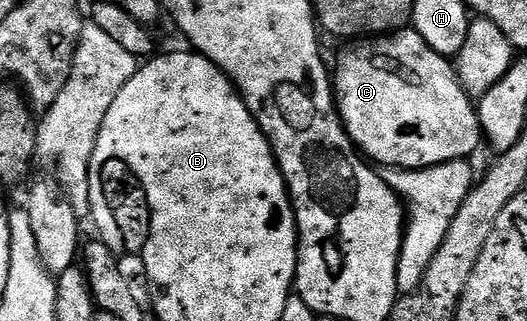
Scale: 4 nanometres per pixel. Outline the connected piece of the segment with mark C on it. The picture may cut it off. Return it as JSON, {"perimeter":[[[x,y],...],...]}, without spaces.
{"perimeter":[[[414,28],[401,29],[394,33],[386,33],[382,36],[372,37],[370,40],[360,41],[358,44],[360,44],[360,46],[355,46],[352,50],[347,50],[340,56],[339,67],[334,67],[333,70],[333,85],[347,134],[351,137],[352,143],[354,143],[372,163],[380,162],[380,164],[375,164],[383,168],[394,168],[397,170],[427,170],[430,166],[440,166],[446,162],[470,159],[472,157],[470,154],[473,153],[479,145],[484,145],[485,133],[482,123],[479,122],[479,112],[476,103],[473,101],[471,95],[467,93],[467,89],[460,84],[459,76],[455,73],[454,65],[452,65],[446,57],[434,51],[419,35],[418,31]]]}

